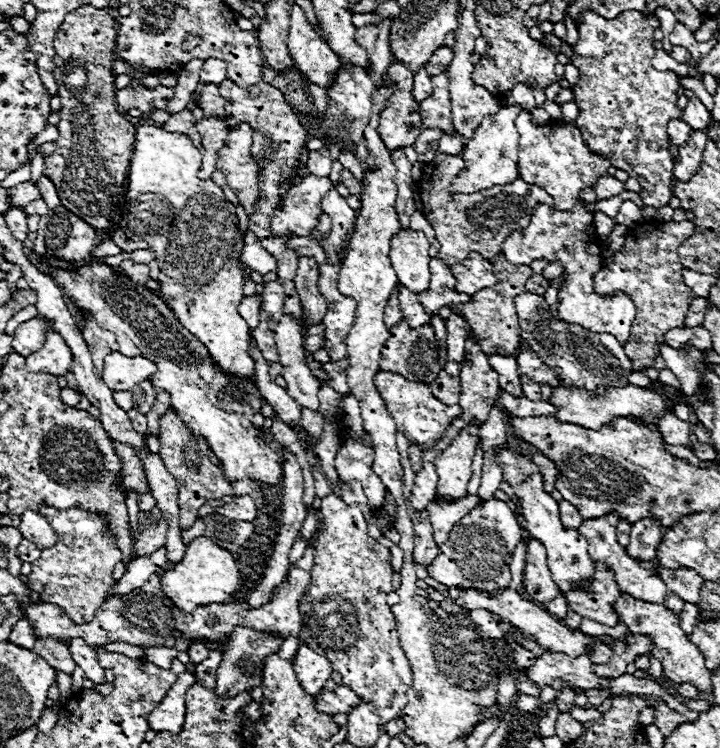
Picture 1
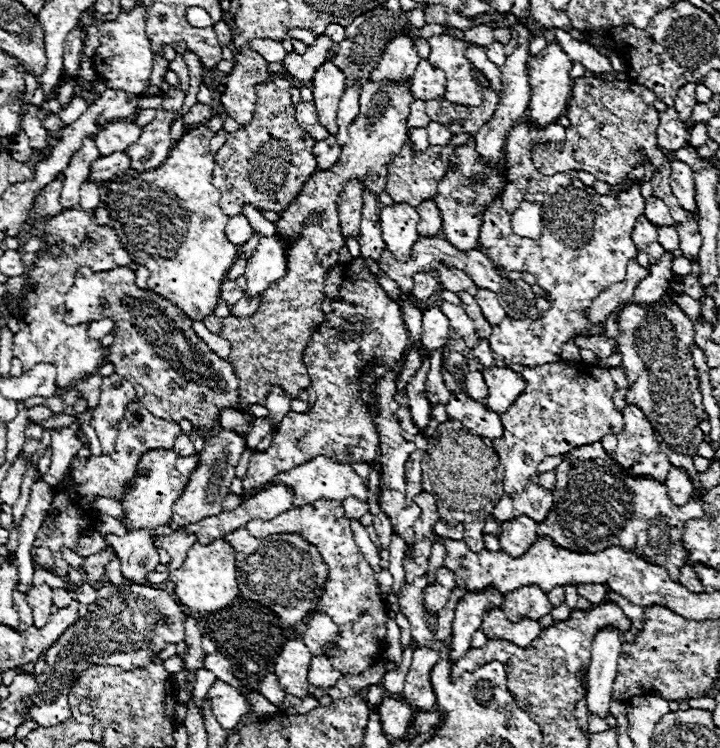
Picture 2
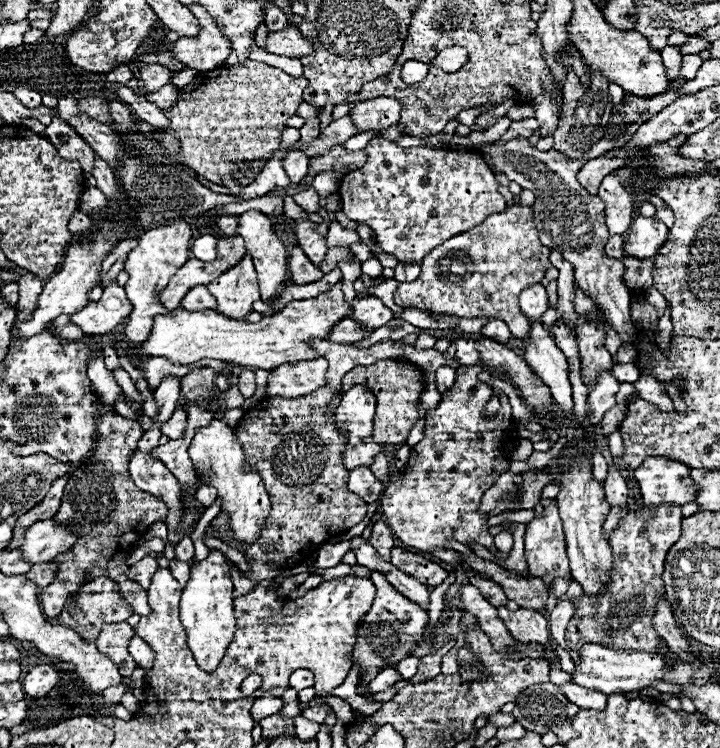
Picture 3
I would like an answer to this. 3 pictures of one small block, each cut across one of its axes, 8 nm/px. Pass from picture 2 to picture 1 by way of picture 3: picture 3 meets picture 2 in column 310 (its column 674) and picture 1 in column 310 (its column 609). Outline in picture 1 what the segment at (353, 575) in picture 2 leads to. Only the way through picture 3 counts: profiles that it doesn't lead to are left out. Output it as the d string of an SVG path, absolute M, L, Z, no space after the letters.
M330 494L326 498L322 498L322 516L324 516L324 522L326 522L326 530L322 534L318 534L312 542L314 542L314 566L312 566L312 584L310 584L310 590L308 594L300 600L300 612L304 616L304 628L298 636L310 646L314 648L314 652L318 652L320 656L326 656L332 664L334 664L334 670L338 670L342 674L342 684L350 686L358 696L370 700L376 708L376 716L380 718L380 724L386 724L394 718L400 716L400 710L406 706L406 692L412 684L412 670L410 670L410 662L408 658L404 656L402 648L400 648L400 640L398 640L398 632L396 632L396 618L390 610L390 606L386 604L386 596L390 592L394 592L392 588L392 574L394 574L394 568L392 568L392 558L390 558L390 550L382 544L378 544L370 534L368 534L368 524L366 524L366 518L360 510L358 504L342 504L342 500L336 496L336 494Z

